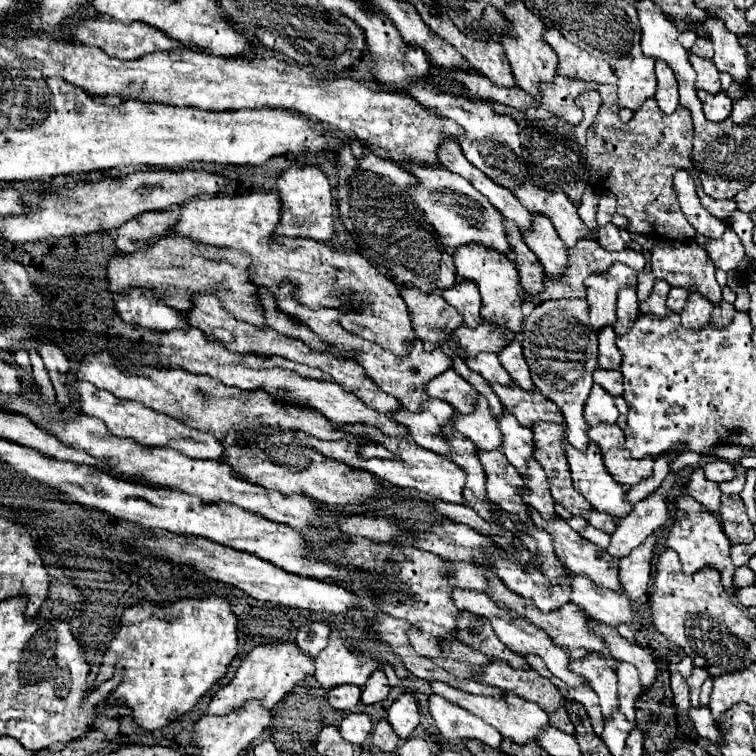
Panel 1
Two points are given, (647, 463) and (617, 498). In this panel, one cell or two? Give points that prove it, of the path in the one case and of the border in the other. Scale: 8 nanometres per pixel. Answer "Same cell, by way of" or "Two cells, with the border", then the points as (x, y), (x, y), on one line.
Two cells, with the border (590, 441), (597, 443), (601, 447), (605, 466), (609, 469), (611, 476), (619, 484), (627, 488)

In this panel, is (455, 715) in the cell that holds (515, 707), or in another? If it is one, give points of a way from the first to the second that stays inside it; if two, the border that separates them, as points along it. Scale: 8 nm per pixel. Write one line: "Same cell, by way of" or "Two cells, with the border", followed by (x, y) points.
Two cells, with the border (438, 694), (445, 700), (454, 702), (461, 706), (461, 708), (466, 708), (475, 716), (482, 718), (487, 724), (496, 728), (503, 737)

